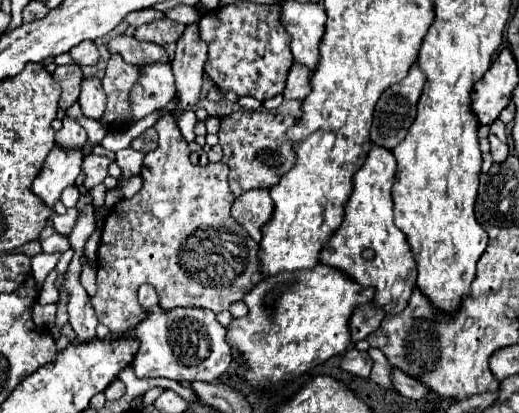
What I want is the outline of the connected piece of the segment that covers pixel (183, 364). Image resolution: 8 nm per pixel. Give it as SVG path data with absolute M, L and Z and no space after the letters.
M143 284L139 288L139 304L147 310L147 318L123 334L123 338L137 338L141 346L137 358L133 358L133 370L137 378L163 376L177 382L219 382L219 378L229 368L233 356L227 342L227 328L217 322L217 314L199 308L161 310L157 292L149 284Z

